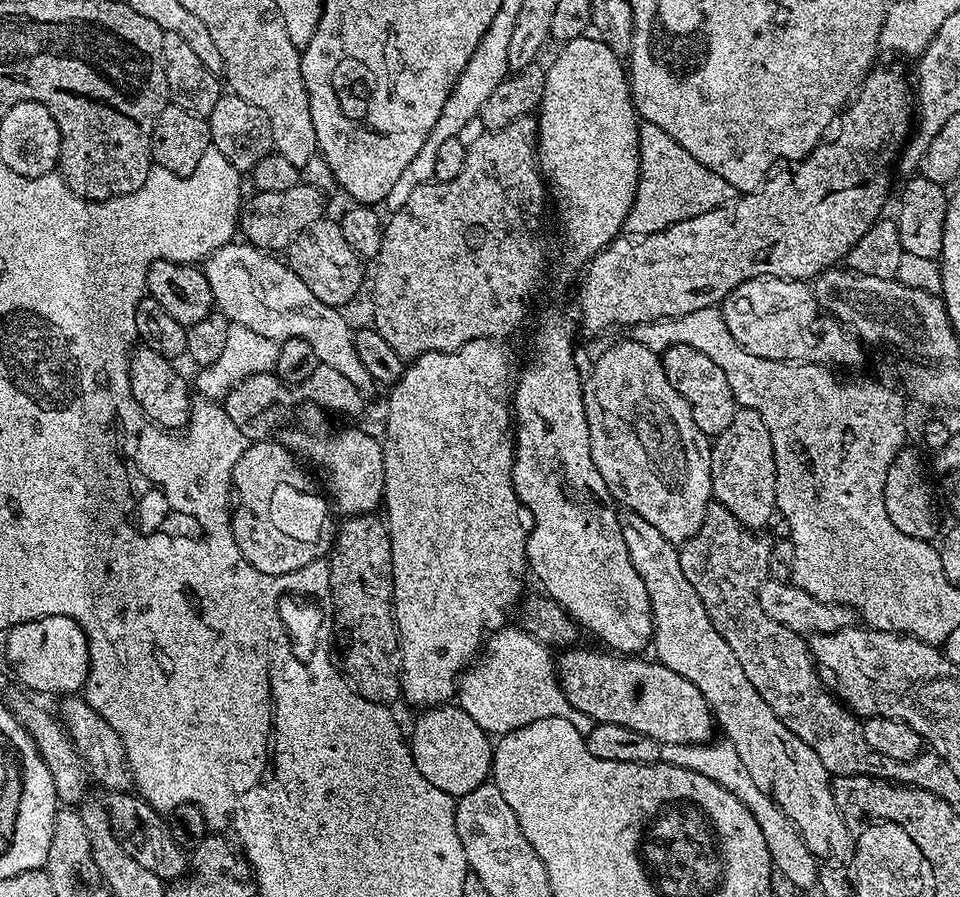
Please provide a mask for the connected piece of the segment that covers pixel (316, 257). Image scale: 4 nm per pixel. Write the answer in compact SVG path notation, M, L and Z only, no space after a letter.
M321 218L302 230L286 250L286 263L298 278L302 278L302 282L306 282L306 286L310 286L314 298L318 298L318 302L326 302L326 306L331 308L343 309L344 304L350 303L359 294L360 287L366 284L365 261L357 252L350 250L335 219Z

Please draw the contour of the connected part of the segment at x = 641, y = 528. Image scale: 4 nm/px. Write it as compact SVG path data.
M621 507L616 517L622 542L626 542L626 554L630 554L630 562L634 570L638 570L638 578L642 578L642 586L646 586L650 598L651 647L656 648L655 659L698 686L698 694L702 694L710 706L715 727L719 731L721 728L723 739L738 750L738 758L742 758L754 782L784 811L786 818L790 818L808 849L818 858L823 857L828 844L847 838L849 828L836 805L826 766L822 766L818 754L814 754L802 738L782 726L778 714L766 706L766 698L754 690L726 638L714 630L714 622L710 622L710 614L706 614L698 590L694 590L686 574L682 574L677 545L662 538L662 534L654 530L646 518L634 514L634 510Z

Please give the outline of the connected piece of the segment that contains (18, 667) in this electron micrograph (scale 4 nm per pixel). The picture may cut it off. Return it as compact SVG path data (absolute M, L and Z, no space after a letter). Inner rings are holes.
M39 616L37 620L13 623L9 628L12 629L4 640L7 667L29 693L49 692L55 698L63 698L83 689L90 670L90 654L88 639L78 622L65 616Z

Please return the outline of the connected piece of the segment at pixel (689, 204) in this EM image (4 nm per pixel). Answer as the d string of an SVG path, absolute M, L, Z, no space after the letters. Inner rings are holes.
M641 123L638 130L638 150L640 151L640 173L638 186L634 194L634 202L630 206L630 214L624 223L624 232L633 237L649 236L657 228L674 226L674 222L682 222L686 218L694 218L698 214L706 214L706 210L714 210L719 204L726 204L733 199L734 190L726 178L718 178L694 154L686 154L662 126Z

